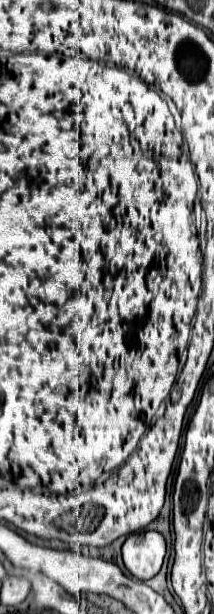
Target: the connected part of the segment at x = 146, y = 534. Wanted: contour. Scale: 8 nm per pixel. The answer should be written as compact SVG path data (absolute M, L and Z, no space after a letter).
M142 531L132 533L124 547L122 547L122 559L126 569L140 581L152 579L166 557L166 539L158 531Z

